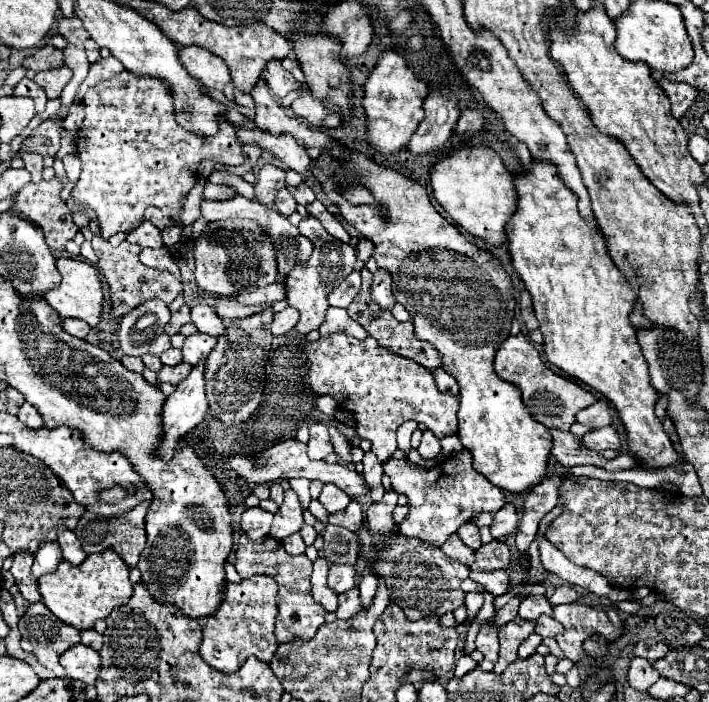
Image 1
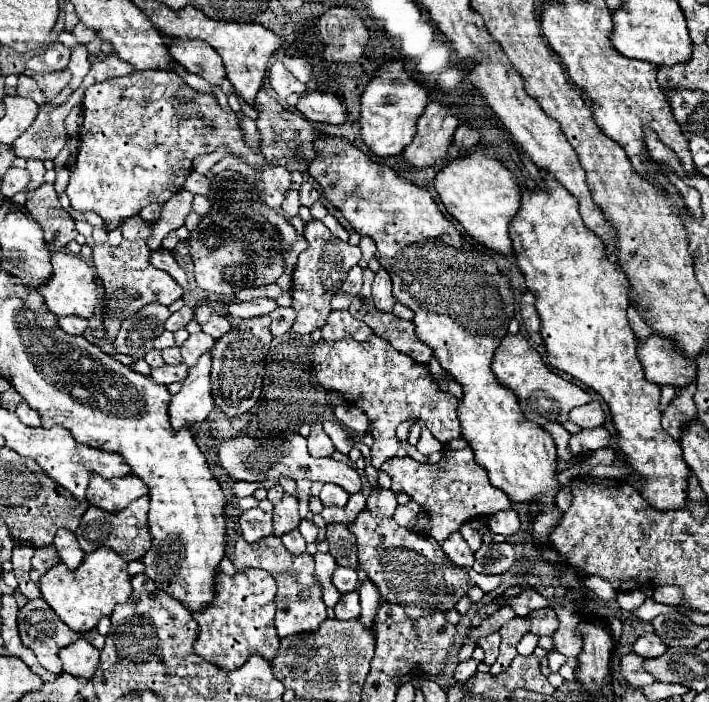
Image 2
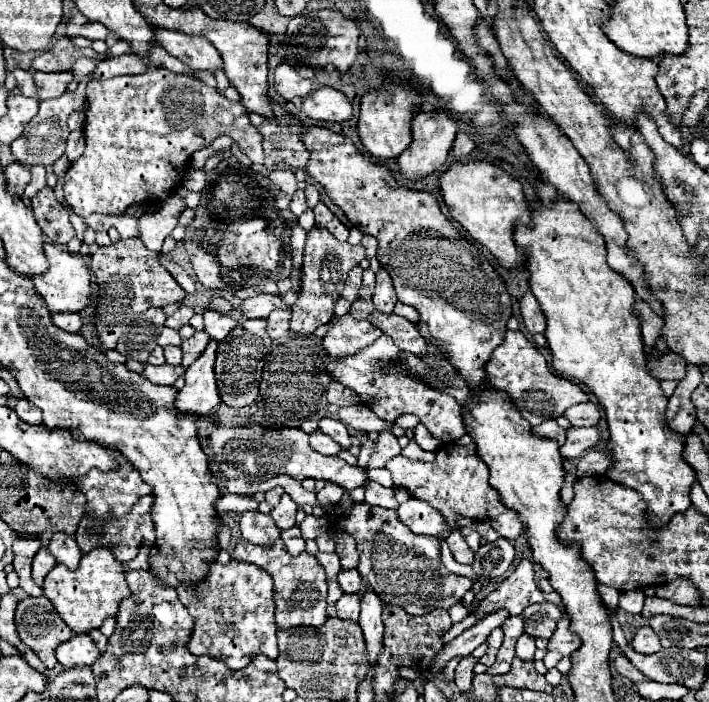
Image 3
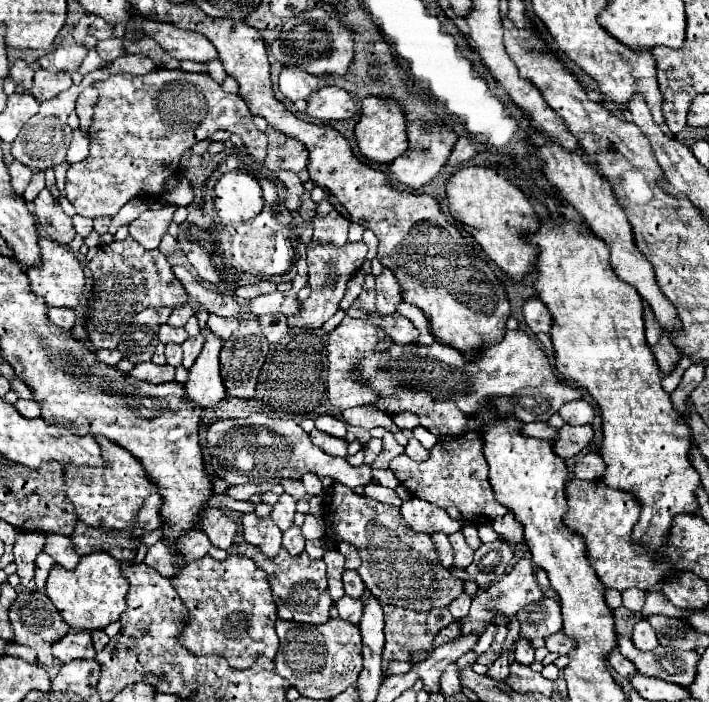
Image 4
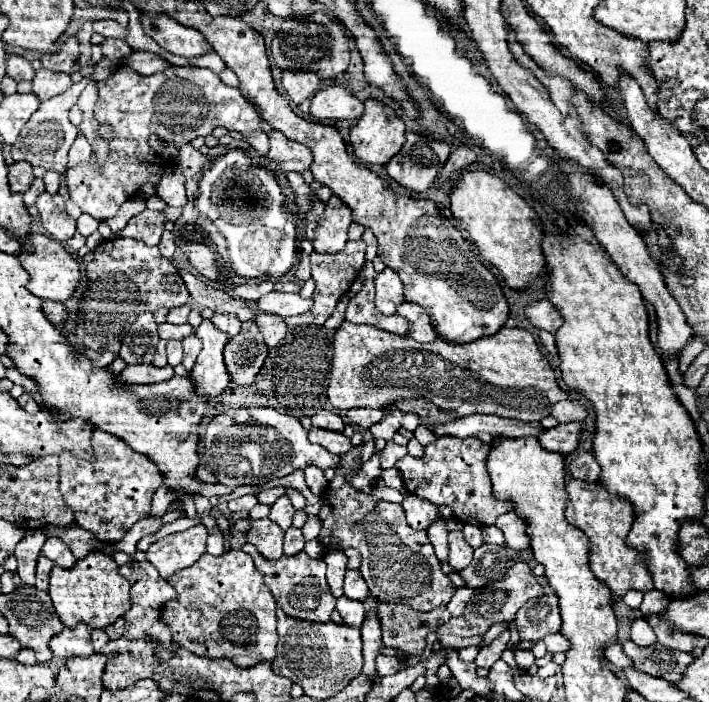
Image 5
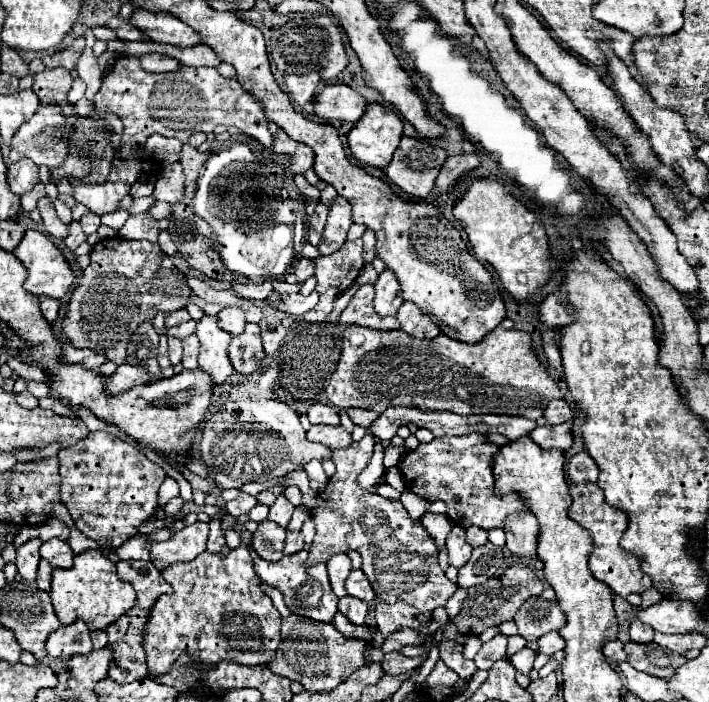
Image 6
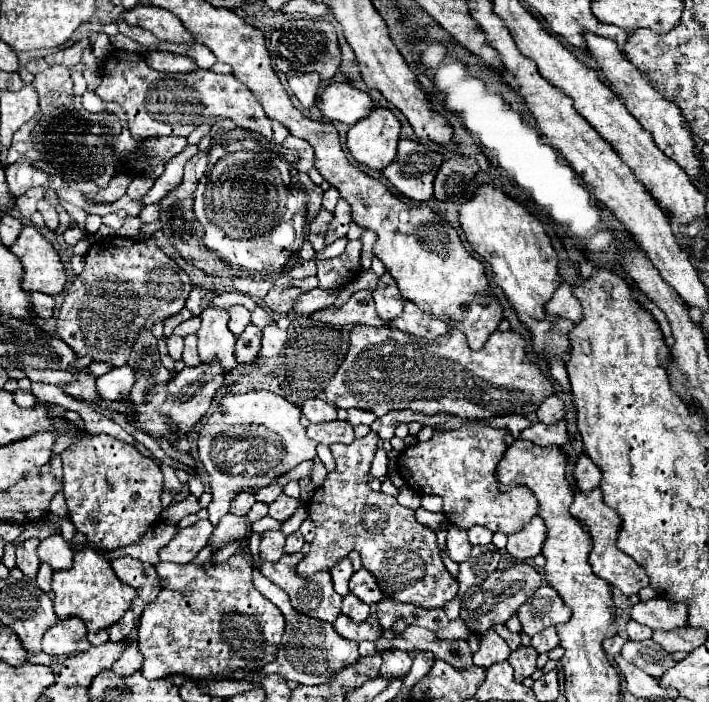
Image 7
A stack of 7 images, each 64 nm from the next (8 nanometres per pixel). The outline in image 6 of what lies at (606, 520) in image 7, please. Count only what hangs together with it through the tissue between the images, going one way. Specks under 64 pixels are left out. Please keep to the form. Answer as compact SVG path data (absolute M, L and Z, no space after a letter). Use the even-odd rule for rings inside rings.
M570 484L570 496L572 504L568 508L568 516L582 528L586 528L594 538L594 550L590 554L590 572L594 574L594 578L606 582L614 594L624 598L628 594L642 594L644 590L652 588L650 576L642 572L638 558L620 546L620 538L628 528L628 514L614 506L608 506L598 484Z

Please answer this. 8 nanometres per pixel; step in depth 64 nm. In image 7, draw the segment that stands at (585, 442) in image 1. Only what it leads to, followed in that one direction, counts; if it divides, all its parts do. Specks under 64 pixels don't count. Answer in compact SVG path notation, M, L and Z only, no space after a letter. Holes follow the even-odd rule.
M542 422L532 424L530 428L526 428L522 432L524 440L530 440L538 446L564 446L568 442L568 430L566 430L566 422L558 422L552 426L546 426Z

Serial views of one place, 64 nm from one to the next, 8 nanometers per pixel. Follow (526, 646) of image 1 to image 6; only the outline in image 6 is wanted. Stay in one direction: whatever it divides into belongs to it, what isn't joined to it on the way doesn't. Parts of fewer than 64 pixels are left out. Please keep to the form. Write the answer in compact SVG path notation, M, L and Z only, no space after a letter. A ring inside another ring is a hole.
M524 648L524 650L516 652L516 654L510 658L510 662L512 662L512 666L514 666L518 672L528 674L528 672L532 670L532 662L534 662L534 658L536 658L536 654L534 654L530 648Z

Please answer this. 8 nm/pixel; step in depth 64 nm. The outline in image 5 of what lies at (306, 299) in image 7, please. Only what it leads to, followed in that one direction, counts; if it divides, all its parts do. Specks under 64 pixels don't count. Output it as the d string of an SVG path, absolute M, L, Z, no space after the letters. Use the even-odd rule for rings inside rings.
M270 292L270 294L262 296L256 304L262 312L276 314L282 318L298 316L312 308L312 300L300 298L300 294L282 294L282 292Z

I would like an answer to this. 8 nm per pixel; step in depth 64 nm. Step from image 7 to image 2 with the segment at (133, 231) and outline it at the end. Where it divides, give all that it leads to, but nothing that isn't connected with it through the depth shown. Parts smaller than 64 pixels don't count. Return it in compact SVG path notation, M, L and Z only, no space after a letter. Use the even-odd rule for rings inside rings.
M182 190L164 204L164 218L160 218L156 224L150 224L152 228L152 238L148 240L150 250L158 250L162 238L168 232L184 226L186 216L192 212L192 202L194 202L194 194L188 190Z

